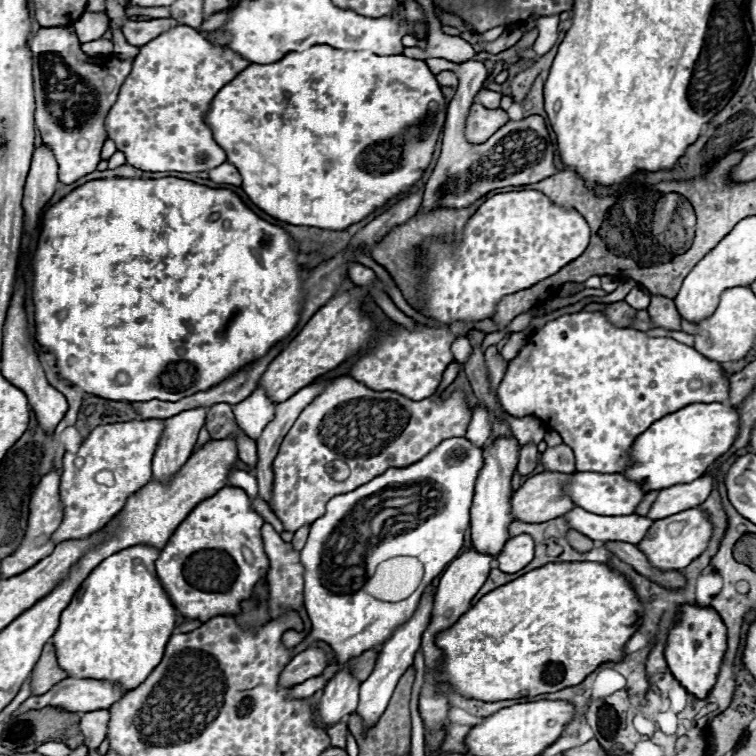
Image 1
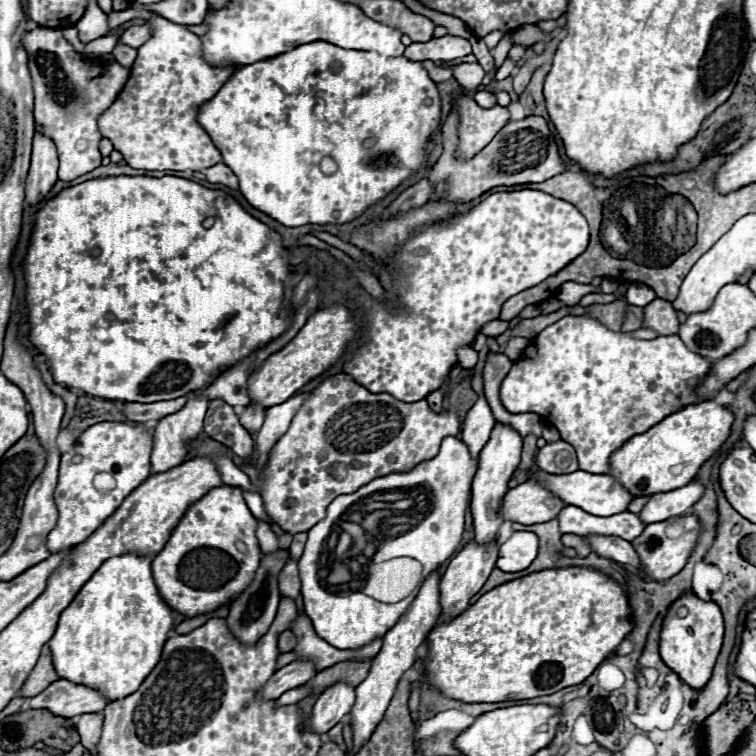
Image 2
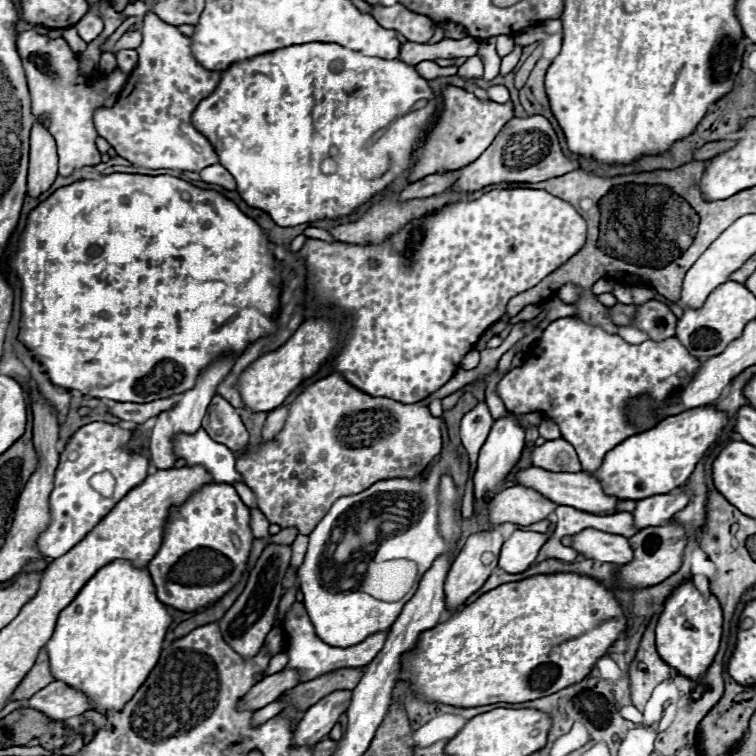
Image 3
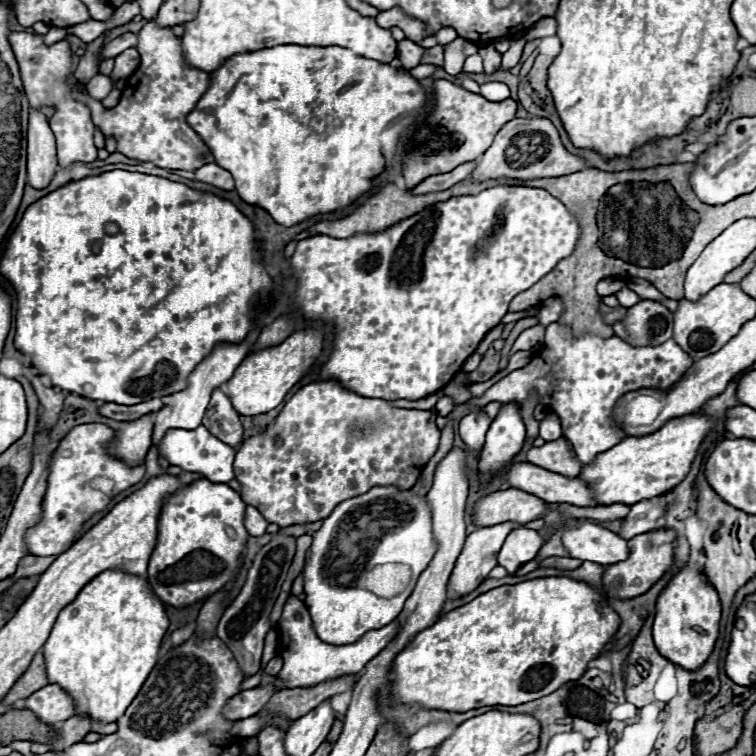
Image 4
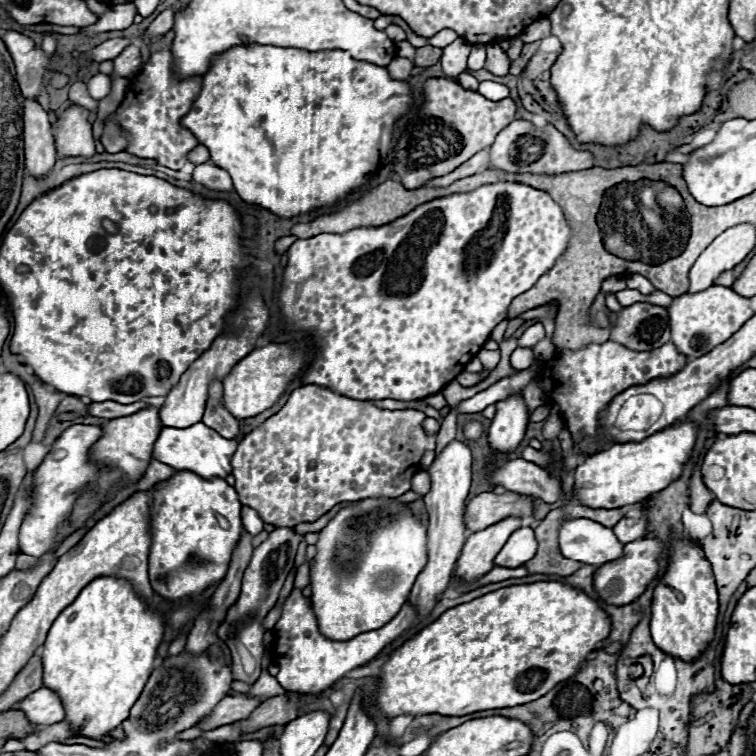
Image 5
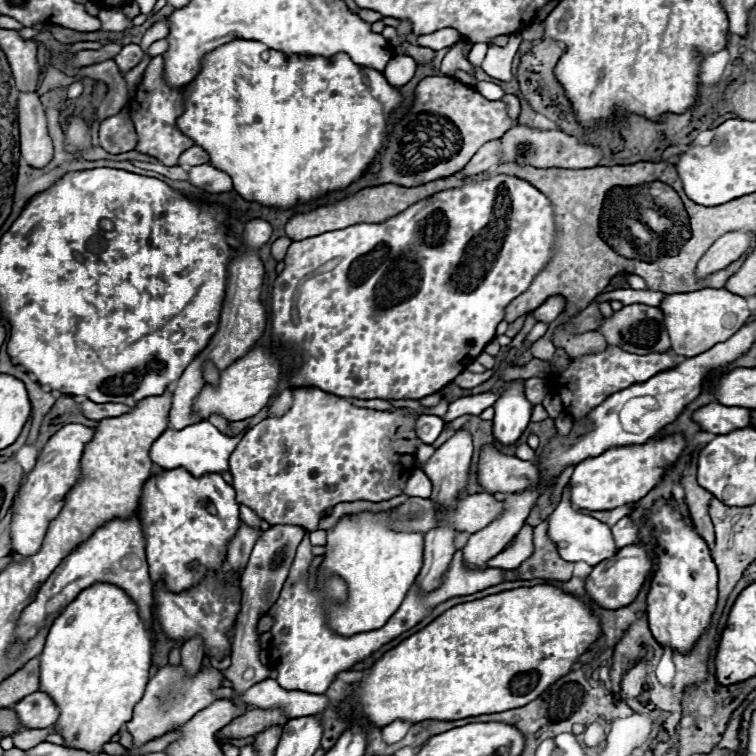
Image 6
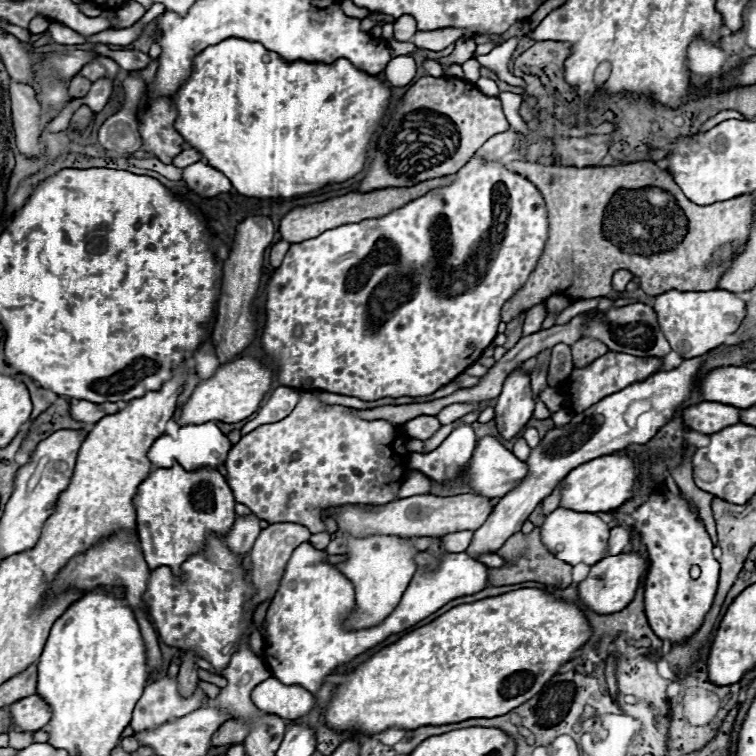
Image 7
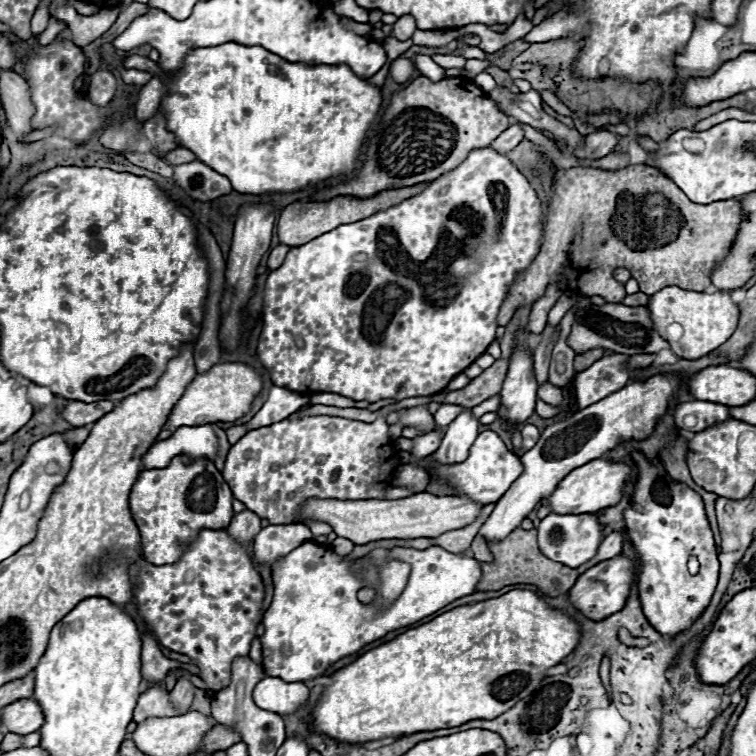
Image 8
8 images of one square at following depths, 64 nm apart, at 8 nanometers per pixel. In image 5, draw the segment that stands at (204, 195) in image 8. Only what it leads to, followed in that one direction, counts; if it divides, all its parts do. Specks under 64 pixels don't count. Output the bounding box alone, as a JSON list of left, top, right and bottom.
[192,162,232,190]

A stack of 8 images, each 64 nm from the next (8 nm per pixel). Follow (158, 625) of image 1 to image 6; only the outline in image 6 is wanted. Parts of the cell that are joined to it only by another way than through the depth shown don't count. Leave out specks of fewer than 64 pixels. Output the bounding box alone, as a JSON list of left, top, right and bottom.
[40,582,154,752]

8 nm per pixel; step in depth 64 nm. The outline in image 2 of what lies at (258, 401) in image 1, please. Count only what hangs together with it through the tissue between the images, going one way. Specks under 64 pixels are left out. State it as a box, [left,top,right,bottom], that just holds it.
[238,402,266,434]

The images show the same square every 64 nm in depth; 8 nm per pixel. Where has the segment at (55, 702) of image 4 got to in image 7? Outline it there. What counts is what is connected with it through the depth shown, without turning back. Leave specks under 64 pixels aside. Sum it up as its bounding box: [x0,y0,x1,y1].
[8,694,52,732]

